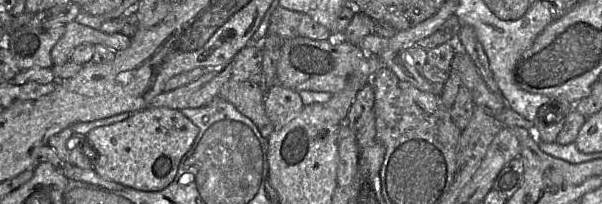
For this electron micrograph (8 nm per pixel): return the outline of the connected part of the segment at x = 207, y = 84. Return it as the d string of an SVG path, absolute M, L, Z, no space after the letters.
M232 61L204 69L206 72L197 80L155 96L149 107L168 107L181 110L209 104L215 97L219 96L221 87L231 78Z

